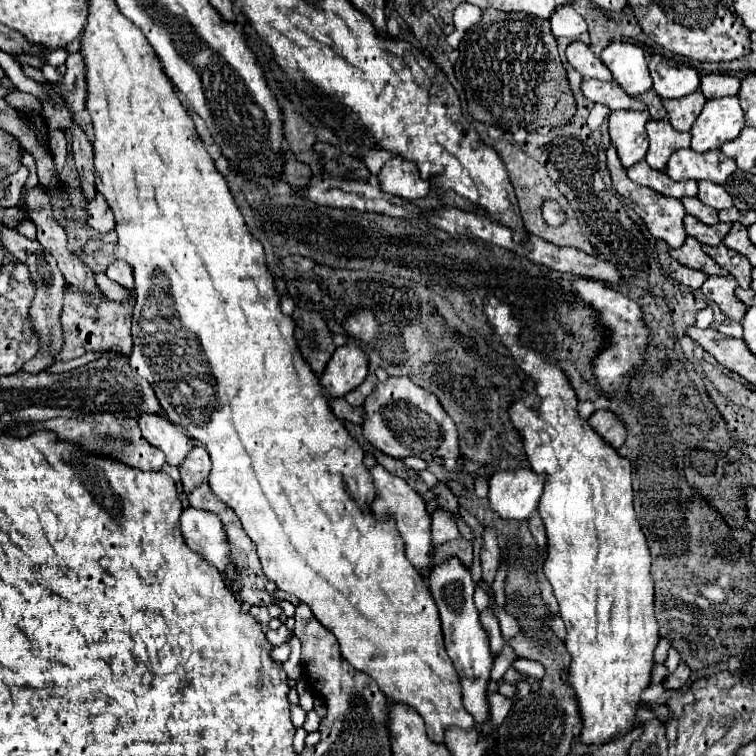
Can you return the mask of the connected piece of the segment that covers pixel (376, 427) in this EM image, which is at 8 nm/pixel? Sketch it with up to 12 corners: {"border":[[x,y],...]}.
{"border":[[388,378],[364,402],[364,438],[392,458],[460,470],[434,394]]}

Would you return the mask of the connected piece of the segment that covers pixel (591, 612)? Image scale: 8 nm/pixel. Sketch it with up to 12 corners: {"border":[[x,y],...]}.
{"border":[[484,312],[540,406],[510,418],[582,742],[632,728],[658,644],[632,468],[566,374]]}

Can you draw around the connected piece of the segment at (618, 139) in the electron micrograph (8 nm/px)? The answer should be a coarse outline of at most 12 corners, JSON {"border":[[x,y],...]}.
{"border":[[612,112],[610,138],[624,168],[648,152],[646,112]]}

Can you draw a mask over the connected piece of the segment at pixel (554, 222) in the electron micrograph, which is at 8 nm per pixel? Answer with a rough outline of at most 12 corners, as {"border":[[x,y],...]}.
{"border":[[552,200],[542,202],[542,216],[548,226],[566,222],[566,212]]}

